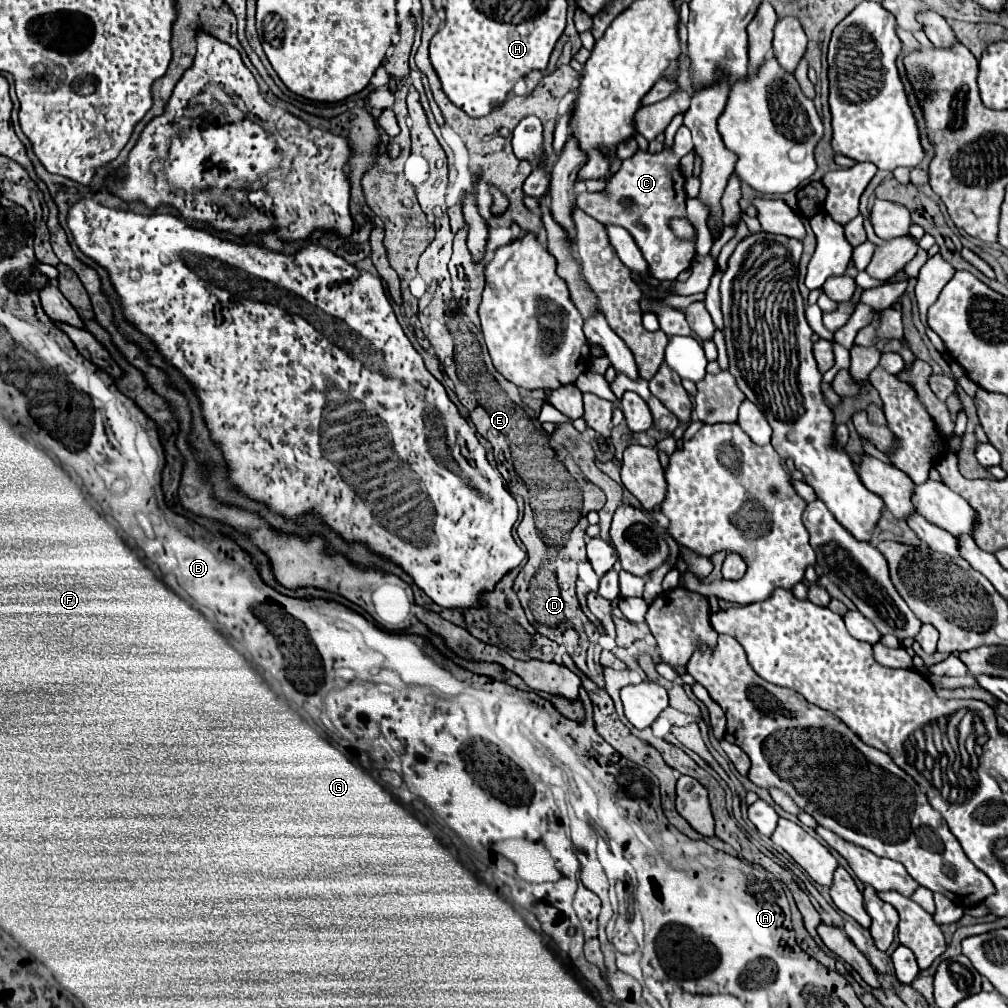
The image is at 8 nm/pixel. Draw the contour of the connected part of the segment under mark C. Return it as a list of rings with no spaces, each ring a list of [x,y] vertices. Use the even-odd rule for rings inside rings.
[[[680,126],[674,136],[672,148],[664,148],[658,154],[638,150],[632,158],[626,158],[622,162],[622,168],[612,178],[608,178],[604,192],[584,192],[576,200],[576,204],[598,222],[618,224],[626,228],[636,240],[646,264],[650,266],[650,276],[658,278],[660,282],[676,280],[680,272],[690,268],[692,258],[696,256],[696,234],[692,240],[682,240],[670,228],[672,218],[686,218],[686,180],[680,172],[680,158],[694,148],[686,132],[690,130],[686,126]],[[626,200],[630,200],[630,206],[626,206]]]

